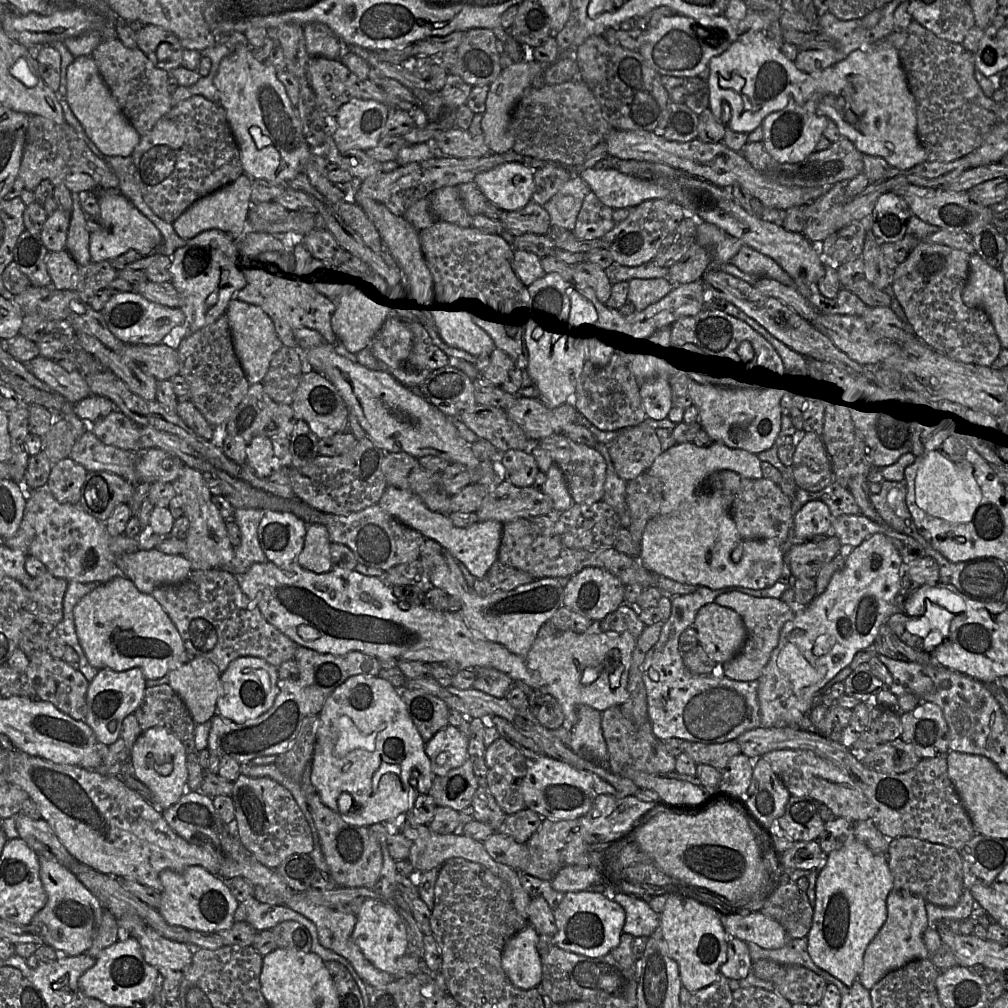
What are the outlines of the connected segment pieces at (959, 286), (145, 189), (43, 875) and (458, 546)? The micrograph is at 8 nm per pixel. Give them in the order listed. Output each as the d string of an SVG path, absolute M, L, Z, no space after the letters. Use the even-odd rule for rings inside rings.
M920 241L916 245L916 247L909 253L907 258L902 263L900 263L895 270L892 271L891 286L896 299L904 310L904 313L907 317L907 324L909 325L909 328L913 332L914 336L920 339L927 346L931 347L933 350L940 352L941 354L946 355L947 357L950 357L954 360L958 360L964 363L974 363L983 366L992 366L1002 350L1002 346L994 329L994 326L988 314L984 310L982 310L981 308L968 307L962 299L962 292L969 276L969 259L970 254L963 250L958 250L929 241Z
M200 95L171 107L141 138L132 158L145 203L162 220L173 223L194 202L235 181L244 171L240 150L225 110Z
M39 857L40 879L47 895L44 907L31 921L37 927L44 942L60 955L79 956L92 944L104 911L100 901L61 863Z
M388 485L378 505L408 527L420 532L425 538L437 541L452 556L462 562L476 578L483 578L492 564L498 560L503 524L496 520L478 521L461 528L453 524L446 514L432 511L421 498L410 490Z

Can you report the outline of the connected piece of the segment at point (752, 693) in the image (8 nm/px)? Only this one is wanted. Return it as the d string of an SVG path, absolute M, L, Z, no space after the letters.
M777 582L765 589L754 590L739 586L711 589L698 587L693 593L671 597L671 615L662 626L657 643L646 654L643 663L643 682L647 693L648 716L656 738L666 741L679 738L702 744L719 744L736 740L746 731L761 726L759 717L758 680L736 681L719 672L710 676L692 674L684 665L679 638L695 620L699 609L714 603L717 596L739 591L755 597L781 599L788 585Z

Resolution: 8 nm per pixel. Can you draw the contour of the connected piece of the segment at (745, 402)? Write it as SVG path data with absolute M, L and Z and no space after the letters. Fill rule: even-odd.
M783 381L775 389L763 392L741 392L686 382L692 405L699 413L699 423L713 442L756 455L775 445L781 431L781 400L789 395L787 381Z

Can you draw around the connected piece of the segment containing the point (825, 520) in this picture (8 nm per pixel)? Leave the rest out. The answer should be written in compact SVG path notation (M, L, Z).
M822 501L806 502L794 515L795 543L820 539L831 533L832 515Z

